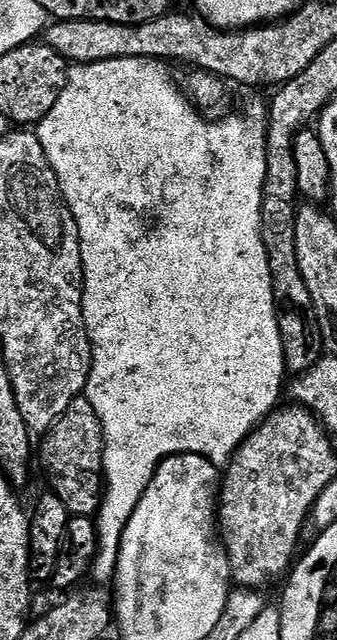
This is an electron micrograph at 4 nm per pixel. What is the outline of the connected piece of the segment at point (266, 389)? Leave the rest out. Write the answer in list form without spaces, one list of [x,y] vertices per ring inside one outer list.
[[[122,57],[121,59],[109,59],[108,61],[89,63],[88,65],[72,64],[67,75],[65,91],[61,91],[61,99],[57,99],[57,103],[53,103],[53,111],[49,111],[49,115],[45,115],[45,119],[41,119],[37,126],[39,142],[41,143],[41,147],[45,147],[45,155],[57,175],[59,186],[63,192],[64,199],[67,200],[69,211],[73,211],[73,219],[77,219],[77,231],[81,239],[83,318],[85,319],[87,334],[91,340],[91,374],[87,380],[85,395],[89,399],[89,403],[93,403],[93,411],[97,411],[97,415],[103,424],[103,475],[105,478],[103,506],[100,507],[97,514],[99,554],[95,560],[94,567],[90,571],[90,576],[92,578],[96,577],[99,581],[107,582],[110,582],[115,576],[115,568],[119,562],[119,544],[123,538],[125,527],[129,523],[133,511],[137,511],[137,503],[141,503],[141,495],[145,495],[145,487],[149,487],[149,483],[153,479],[157,467],[167,457],[173,457],[178,453],[196,453],[205,459],[209,459],[217,466],[226,466],[231,458],[235,456],[236,451],[242,447],[243,441],[271,416],[273,410],[280,404],[279,392],[282,389],[284,392],[285,389],[285,381],[283,385],[285,366],[283,364],[283,340],[281,339],[281,331],[279,330],[279,311],[275,307],[271,268],[269,267],[269,259],[267,258],[265,243],[261,235],[261,195],[265,187],[265,173],[267,171],[267,118],[261,112],[260,114],[247,113],[243,118],[227,115],[222,119],[208,119],[195,108],[194,104],[189,100],[188,94],[180,86],[180,90],[175,86],[175,81],[171,78],[171,73],[167,69],[170,68],[164,62],[150,61],[148,57]]]

